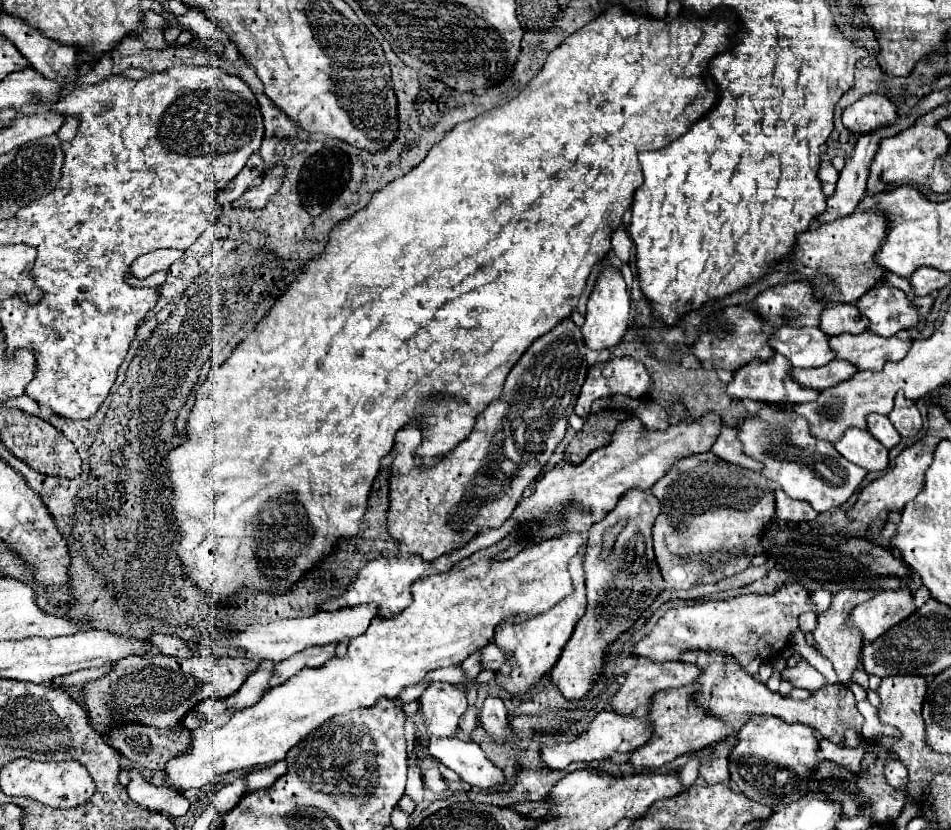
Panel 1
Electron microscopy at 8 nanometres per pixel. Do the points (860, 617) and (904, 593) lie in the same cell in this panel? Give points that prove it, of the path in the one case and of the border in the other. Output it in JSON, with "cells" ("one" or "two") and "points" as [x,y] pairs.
{"cells":"one","points":[[877,602]]}

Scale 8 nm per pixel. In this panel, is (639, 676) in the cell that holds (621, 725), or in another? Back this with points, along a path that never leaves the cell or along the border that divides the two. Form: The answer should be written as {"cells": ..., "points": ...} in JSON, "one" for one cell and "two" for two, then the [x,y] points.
{"cells":"two","points":[[611,708],[615,712],[618,712],[623,716],[631,715],[636,716],[637,718],[648,717]]}

